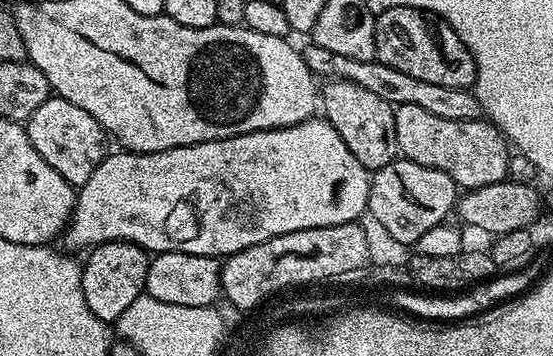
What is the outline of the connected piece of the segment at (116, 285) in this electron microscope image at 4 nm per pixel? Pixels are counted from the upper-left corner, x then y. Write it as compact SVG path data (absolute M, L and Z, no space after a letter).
M106 240L104 244L94 245L86 256L87 264L85 260L81 278L85 302L89 310L97 314L97 318L105 322L117 322L121 314L125 314L125 309L138 296L144 295L148 253L124 240Z

